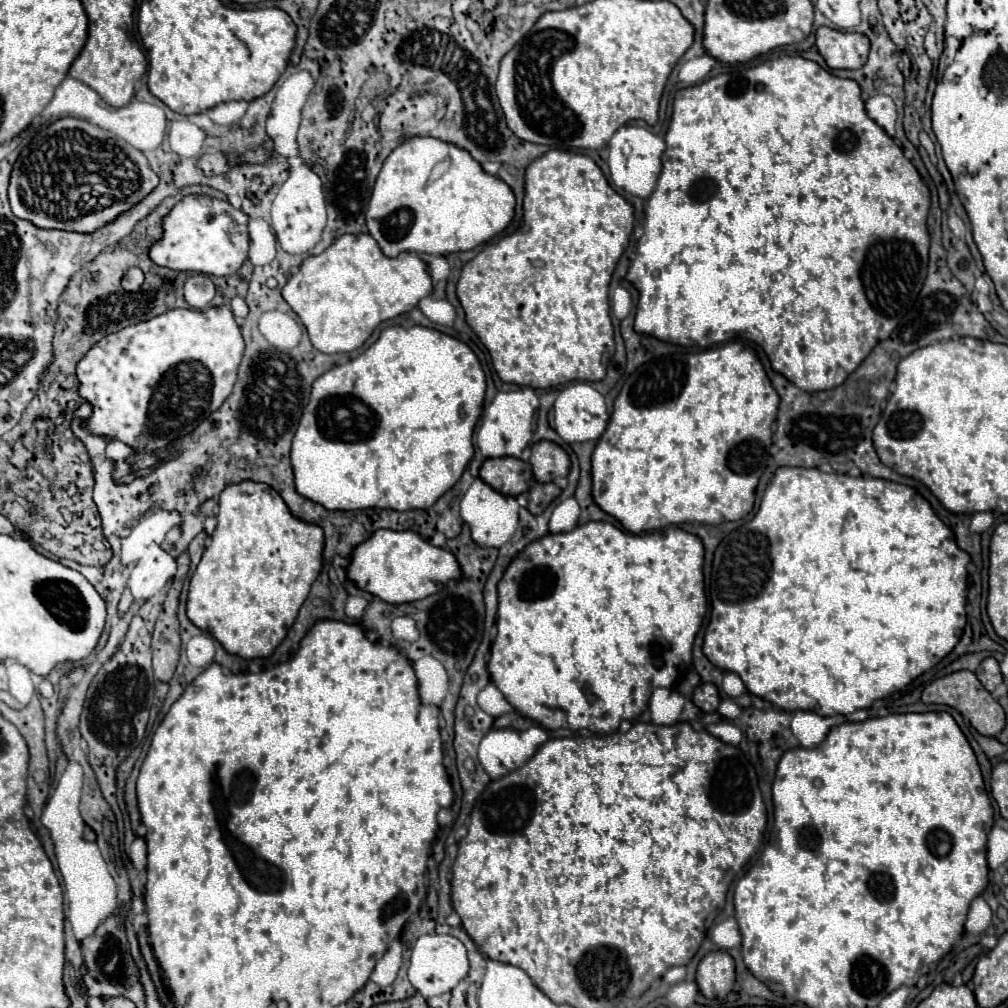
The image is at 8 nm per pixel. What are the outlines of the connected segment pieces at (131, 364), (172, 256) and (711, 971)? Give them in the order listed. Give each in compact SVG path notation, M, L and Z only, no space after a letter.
M207 306L205 310L175 308L147 322L123 328L97 342L77 364L81 396L93 404L93 414L85 420L89 432L115 438L135 450L159 450L177 438L187 436L231 394L245 342L241 328L229 306Z
M187 196L165 216L165 236L153 244L149 256L157 266L171 270L201 272L207 276L231 276L247 260L249 250L249 216L235 210L229 202L211 196Z
M725 950L709 952L697 968L697 986L705 998L725 998L735 982L735 962Z

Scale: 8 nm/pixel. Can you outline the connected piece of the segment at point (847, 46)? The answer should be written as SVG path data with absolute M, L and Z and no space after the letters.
M817 28L817 48L829 68L861 68L869 56L869 38L857 32Z

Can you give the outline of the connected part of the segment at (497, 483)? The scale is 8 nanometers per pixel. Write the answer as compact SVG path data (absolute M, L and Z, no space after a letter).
M491 458L485 460L479 470L481 480L485 480L493 490L505 496L519 496L529 490L533 480L531 464L519 458Z

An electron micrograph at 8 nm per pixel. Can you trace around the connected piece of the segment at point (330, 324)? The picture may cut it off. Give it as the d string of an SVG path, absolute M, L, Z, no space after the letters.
M345 234L337 238L323 254L309 256L303 260L297 274L293 274L285 284L283 298L305 324L311 344L325 354L335 354L357 350L381 322L411 312L421 298L431 294L431 290L433 282L427 272L427 264L417 254L403 252L397 258L387 258L373 236Z

